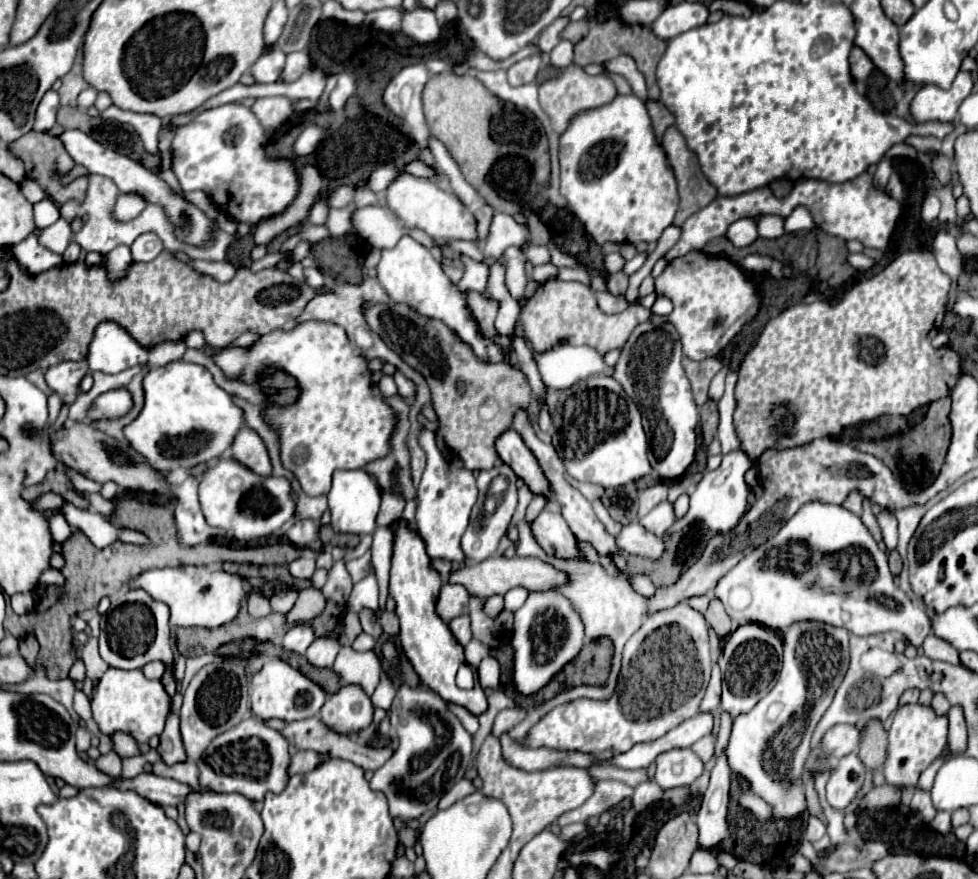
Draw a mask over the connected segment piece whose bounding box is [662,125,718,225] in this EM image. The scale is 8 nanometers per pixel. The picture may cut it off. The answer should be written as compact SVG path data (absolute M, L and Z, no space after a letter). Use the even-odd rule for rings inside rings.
M672 125L666 129L662 137L662 147L668 153L680 193L680 209L676 213L674 225L682 225L692 213L710 205L718 197L718 191L700 171L696 153L688 149L686 139L678 131L678 127Z

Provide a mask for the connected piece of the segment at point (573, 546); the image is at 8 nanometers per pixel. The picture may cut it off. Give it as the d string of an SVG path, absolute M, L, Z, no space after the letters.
M544 509L532 523L532 535L548 555L554 555L560 559L574 559L574 561L584 559L584 553L578 547L580 541L570 531L560 511Z

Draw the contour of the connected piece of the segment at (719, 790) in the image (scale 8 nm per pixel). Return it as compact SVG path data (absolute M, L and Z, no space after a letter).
M722 713L722 727L716 743L718 763L710 771L710 785L704 793L700 811L698 811L698 831L702 849L714 849L728 837L728 801L730 801L730 767L724 757L724 745L728 741L728 729L732 727L732 717Z

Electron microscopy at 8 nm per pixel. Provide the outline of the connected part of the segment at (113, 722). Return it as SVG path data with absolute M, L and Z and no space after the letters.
M108 669L100 679L92 699L92 715L104 735L112 731L128 731L140 743L148 743L150 737L160 735L164 731L170 711L172 697L166 693L166 687L160 679L148 679L142 669Z

